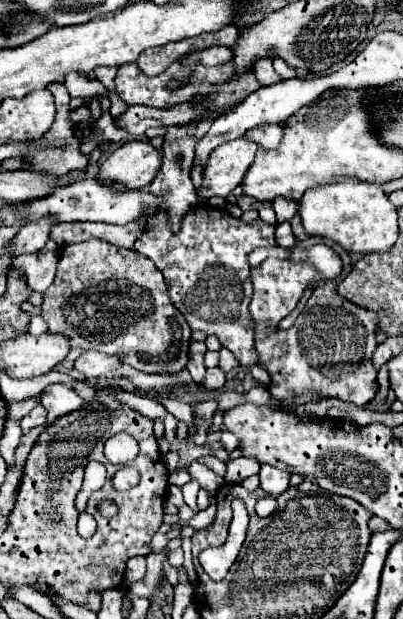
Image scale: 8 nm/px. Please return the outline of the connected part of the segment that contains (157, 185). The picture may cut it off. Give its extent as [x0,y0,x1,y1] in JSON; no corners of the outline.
[148,120,212,232]

